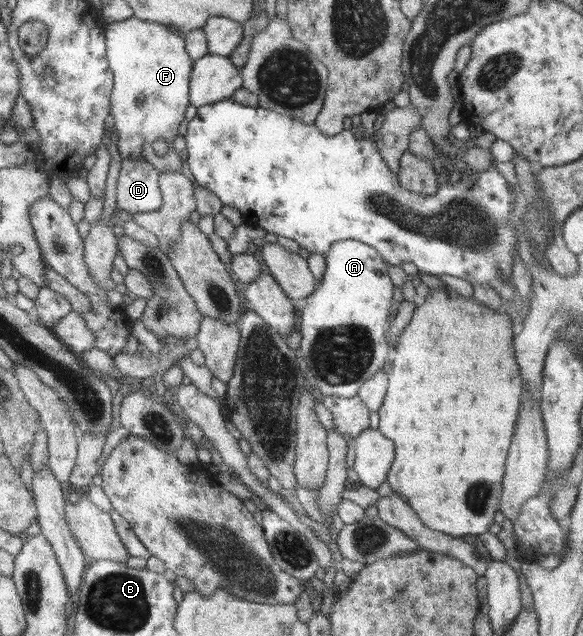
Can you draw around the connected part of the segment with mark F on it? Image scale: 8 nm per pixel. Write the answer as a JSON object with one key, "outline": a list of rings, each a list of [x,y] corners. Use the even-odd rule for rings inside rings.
{"outline":[[[135,16],[106,25],[106,58],[114,75],[110,95],[110,114],[113,115],[113,130],[116,132],[117,149],[123,160],[141,158],[143,143],[164,139],[173,143],[178,136],[179,125],[190,105],[190,75],[194,61],[185,49],[184,39],[171,32],[161,23],[143,21]]]}

